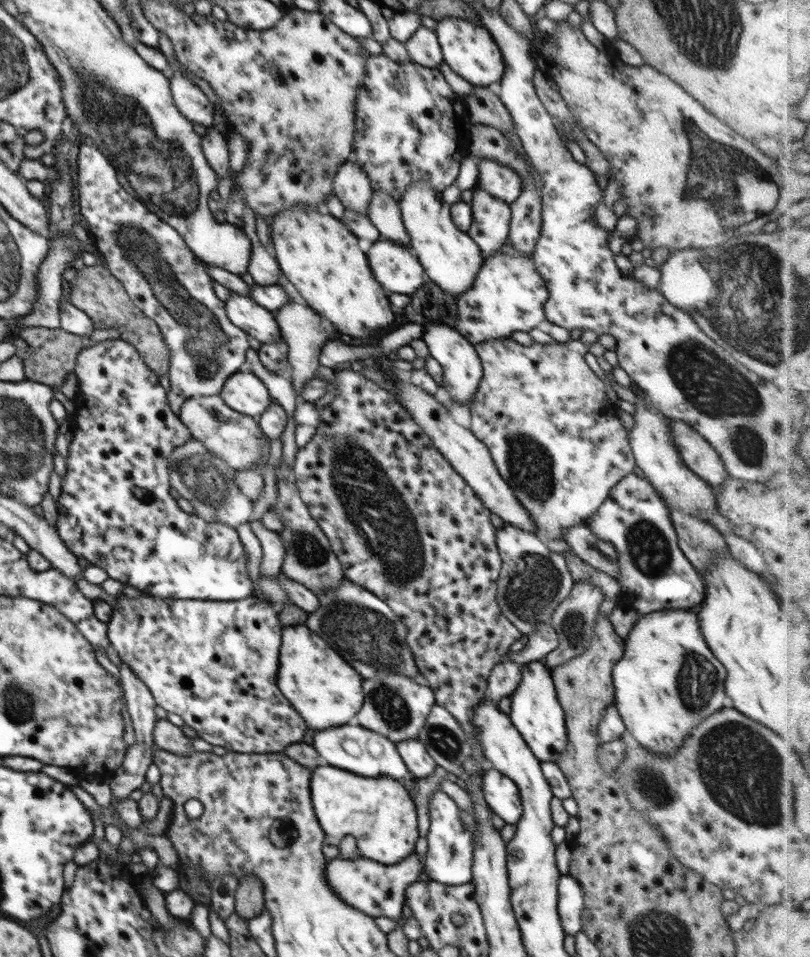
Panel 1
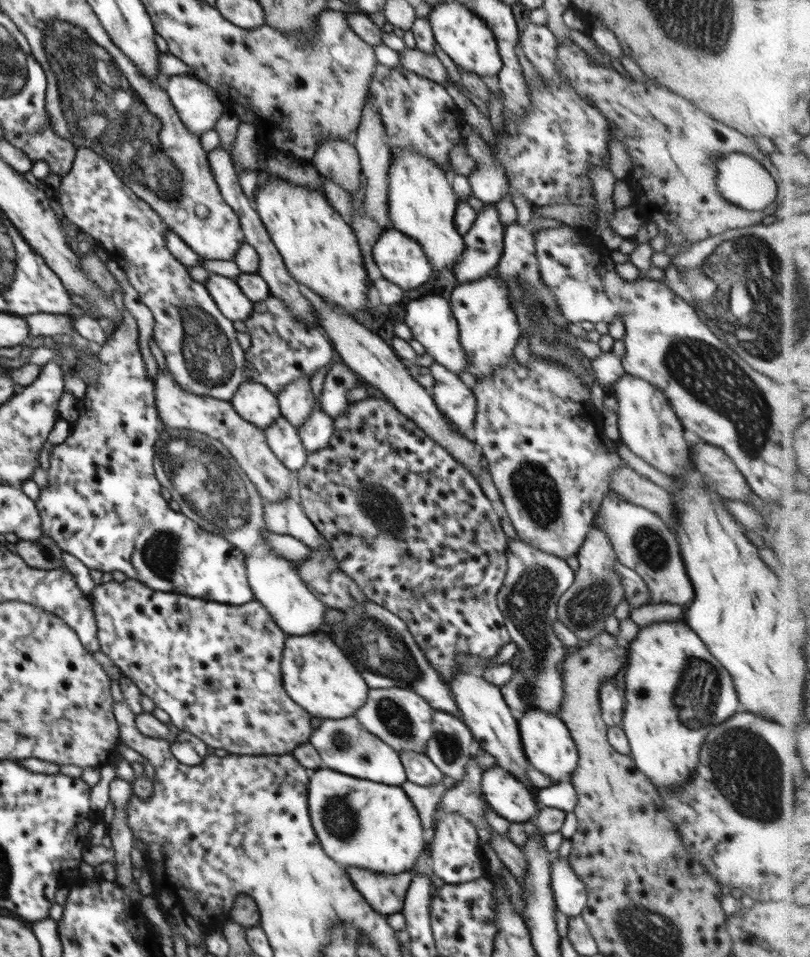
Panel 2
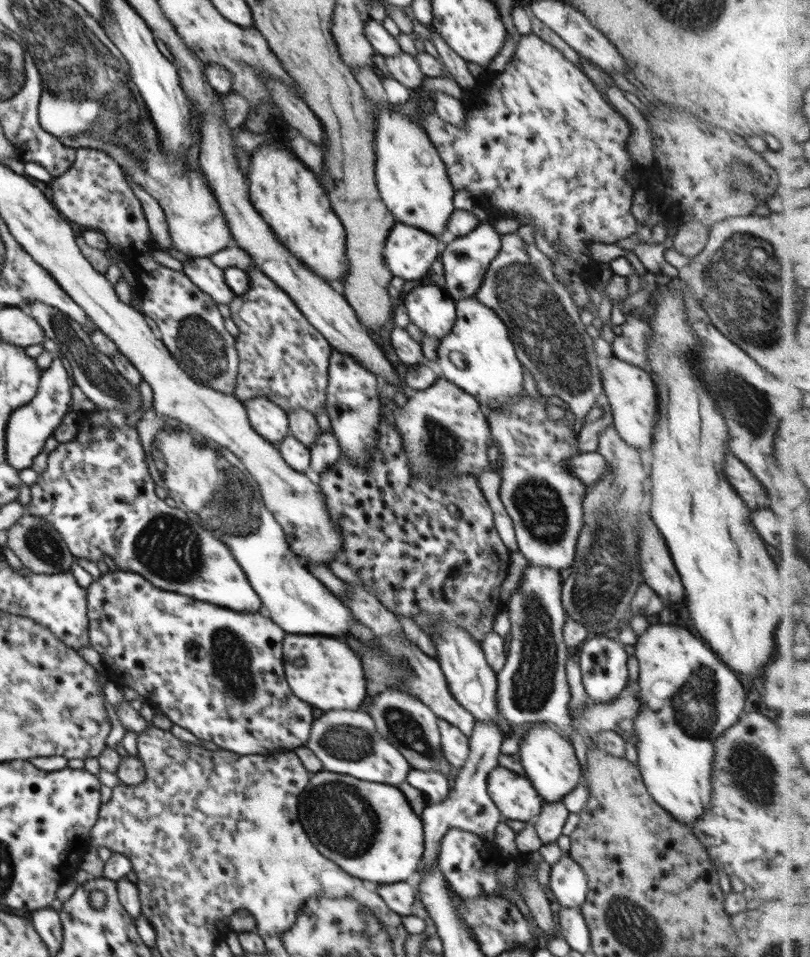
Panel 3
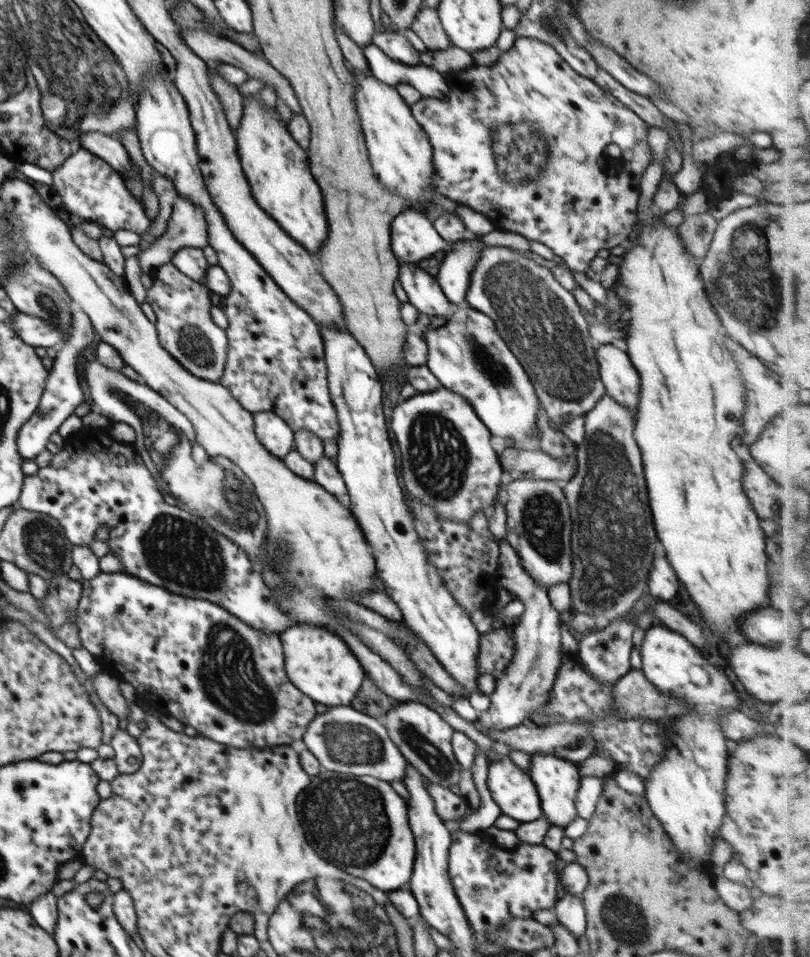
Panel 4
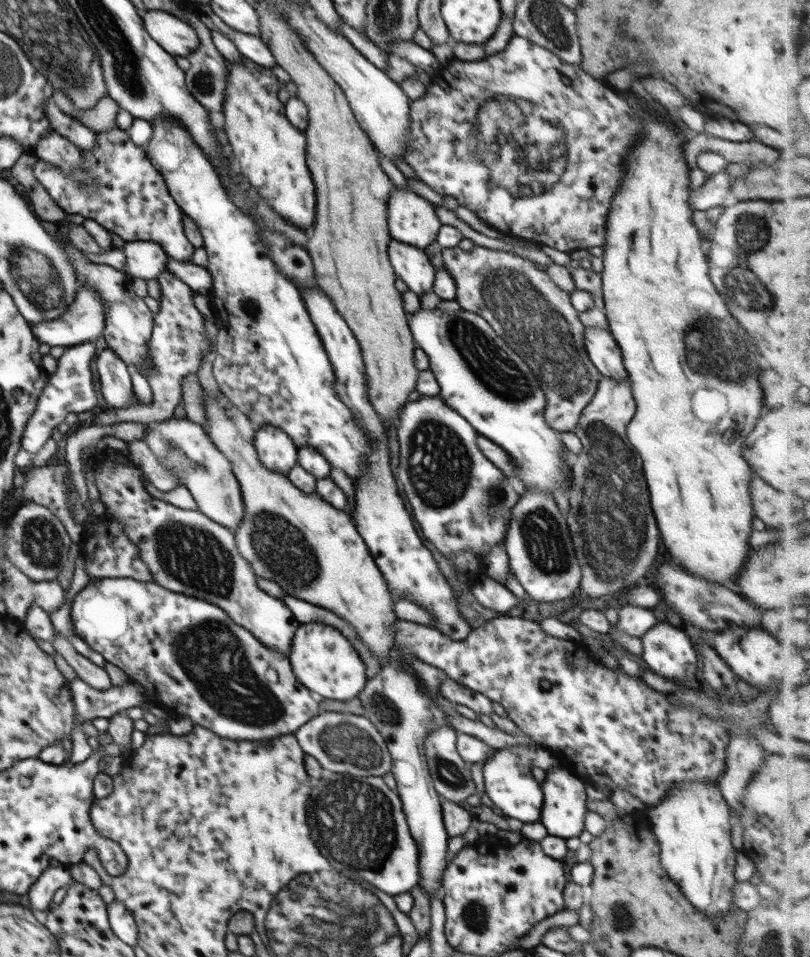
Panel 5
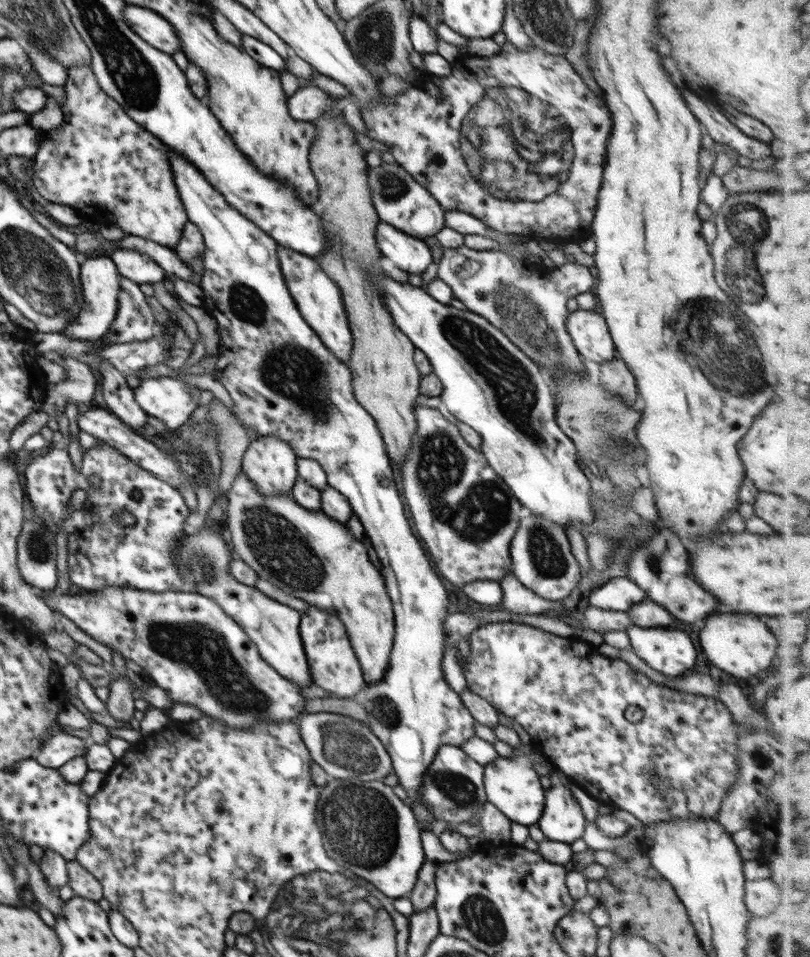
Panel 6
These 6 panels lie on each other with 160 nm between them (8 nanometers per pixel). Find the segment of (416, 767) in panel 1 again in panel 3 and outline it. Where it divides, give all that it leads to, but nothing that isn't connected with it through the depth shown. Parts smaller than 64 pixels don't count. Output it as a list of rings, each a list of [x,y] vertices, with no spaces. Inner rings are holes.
[[[411,767],[405,781],[420,790],[428,798],[429,805],[440,804],[450,794],[446,775],[438,770],[425,771]]]

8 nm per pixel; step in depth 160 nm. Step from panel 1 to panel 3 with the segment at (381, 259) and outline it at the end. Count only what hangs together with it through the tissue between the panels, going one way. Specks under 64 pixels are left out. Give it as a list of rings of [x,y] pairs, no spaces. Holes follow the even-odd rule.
[[[398,222],[390,230],[383,257],[393,276],[403,278],[405,281],[424,278],[428,280],[430,267],[434,264],[436,256],[443,252],[446,243],[447,240],[436,239],[430,233],[422,231],[421,228]]]

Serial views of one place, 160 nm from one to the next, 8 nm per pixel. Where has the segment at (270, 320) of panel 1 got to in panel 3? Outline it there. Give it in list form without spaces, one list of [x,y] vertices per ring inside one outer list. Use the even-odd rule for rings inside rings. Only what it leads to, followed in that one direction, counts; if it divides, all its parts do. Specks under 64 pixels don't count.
[[[194,257],[184,262],[183,272],[200,290],[209,294],[216,304],[229,306],[237,296],[226,284],[223,269],[216,266],[208,257]]]

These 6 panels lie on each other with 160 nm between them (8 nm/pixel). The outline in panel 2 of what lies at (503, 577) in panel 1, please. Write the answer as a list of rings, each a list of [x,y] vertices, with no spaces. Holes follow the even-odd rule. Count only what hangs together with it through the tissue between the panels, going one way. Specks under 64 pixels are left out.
[[[520,538],[509,539],[506,560],[507,571],[497,592],[497,605],[505,616],[511,640],[518,646],[520,664],[514,669],[512,679],[500,687],[504,701],[516,720],[528,710],[542,710],[560,718],[564,683],[557,666],[567,657],[567,648],[557,639],[553,624],[558,621],[558,599],[572,586],[575,573],[563,558],[539,550]]]

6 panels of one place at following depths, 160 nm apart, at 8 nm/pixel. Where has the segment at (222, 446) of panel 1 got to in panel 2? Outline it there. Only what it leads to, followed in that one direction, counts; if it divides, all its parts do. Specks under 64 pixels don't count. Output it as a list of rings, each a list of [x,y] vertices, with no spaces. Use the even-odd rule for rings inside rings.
[[[166,369],[154,377],[156,389],[156,406],[158,414],[168,428],[186,428],[208,434],[216,440],[220,440],[230,451],[232,457],[248,474],[250,482],[254,484],[259,495],[268,503],[277,503],[286,497],[294,497],[298,503],[299,486],[297,486],[295,473],[282,464],[282,461],[274,455],[265,437],[265,431],[251,422],[244,420],[232,406],[230,401],[220,400],[202,394],[186,392]]]

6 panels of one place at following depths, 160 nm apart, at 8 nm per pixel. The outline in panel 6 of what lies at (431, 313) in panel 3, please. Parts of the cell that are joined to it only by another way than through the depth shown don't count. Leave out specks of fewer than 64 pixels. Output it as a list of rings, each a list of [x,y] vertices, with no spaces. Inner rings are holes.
[[[380,221],[376,229],[376,244],[381,256],[386,256],[388,260],[394,262],[396,268],[404,270],[410,274],[422,274],[432,263],[432,255],[424,241],[416,239],[393,226],[386,221]]]

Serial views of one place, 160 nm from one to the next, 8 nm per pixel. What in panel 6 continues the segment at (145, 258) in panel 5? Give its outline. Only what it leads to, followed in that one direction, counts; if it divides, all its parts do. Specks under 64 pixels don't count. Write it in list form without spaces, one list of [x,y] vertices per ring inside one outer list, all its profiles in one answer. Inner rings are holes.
[[[115,248],[111,259],[115,262],[120,276],[125,276],[138,285],[153,285],[166,276],[162,267],[152,257],[137,250]]]

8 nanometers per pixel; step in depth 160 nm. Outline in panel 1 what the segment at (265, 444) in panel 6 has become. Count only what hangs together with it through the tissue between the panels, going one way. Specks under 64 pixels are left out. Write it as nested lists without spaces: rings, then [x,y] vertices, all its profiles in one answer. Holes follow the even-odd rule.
[[[246,367],[226,379],[219,395],[230,408],[252,418],[260,417],[273,400],[262,380]]]

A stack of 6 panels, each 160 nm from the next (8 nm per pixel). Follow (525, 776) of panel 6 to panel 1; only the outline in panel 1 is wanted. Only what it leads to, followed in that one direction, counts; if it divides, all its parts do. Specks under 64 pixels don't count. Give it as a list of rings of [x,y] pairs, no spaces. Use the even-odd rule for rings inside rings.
[[[491,767],[485,770],[482,794],[491,812],[505,820],[507,827],[514,827],[523,815],[523,803],[517,785],[499,770]]]

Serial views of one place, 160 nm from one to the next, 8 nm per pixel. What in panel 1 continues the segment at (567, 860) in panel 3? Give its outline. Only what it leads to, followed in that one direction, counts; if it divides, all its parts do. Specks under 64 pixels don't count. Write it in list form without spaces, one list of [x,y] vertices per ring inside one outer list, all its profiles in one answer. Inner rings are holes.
[[[561,875],[558,883],[559,899],[557,911],[565,935],[575,937],[581,930],[581,912],[585,908],[585,898],[580,883],[568,875]]]

